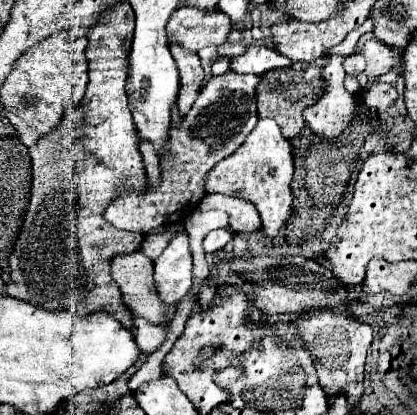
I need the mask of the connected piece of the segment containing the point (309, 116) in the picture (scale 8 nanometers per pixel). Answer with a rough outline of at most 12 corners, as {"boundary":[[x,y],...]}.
{"boundary":[[342,56],[322,68],[324,94],[304,108],[304,120],[322,138],[340,136],[358,116],[344,88]]}

